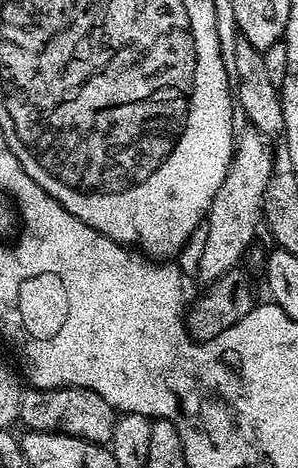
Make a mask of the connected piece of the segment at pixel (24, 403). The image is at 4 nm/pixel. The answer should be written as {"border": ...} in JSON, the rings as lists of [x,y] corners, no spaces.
{"border":[[[63,386],[60,390],[37,390],[27,388],[19,396],[20,423],[27,425],[28,431],[50,430],[60,434],[72,434],[86,442],[110,443],[115,427],[117,411],[97,392],[80,386]]]}

